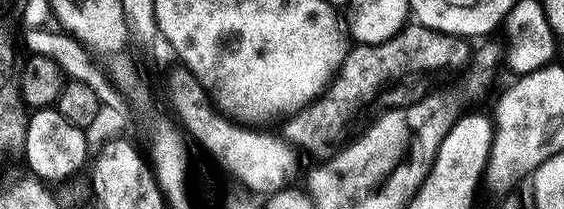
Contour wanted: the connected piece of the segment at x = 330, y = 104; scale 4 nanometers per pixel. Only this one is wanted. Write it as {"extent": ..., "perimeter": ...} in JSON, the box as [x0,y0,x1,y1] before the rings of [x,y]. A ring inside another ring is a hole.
{"extent":[282,22,470,154],"perimeter":[[[410,22],[397,35],[384,43],[359,44],[351,47],[348,56],[343,60],[342,67],[323,95],[285,121],[283,125],[285,128],[282,129],[285,139],[301,151],[304,149],[314,154],[326,151],[330,145],[341,138],[355,116],[380,96],[376,90],[376,84],[380,80],[386,80],[386,76],[390,76],[393,80],[400,80],[400,72],[403,72],[405,77],[409,77],[414,72],[422,70],[458,68],[470,58],[468,44],[469,41],[465,37],[448,35]]]}

